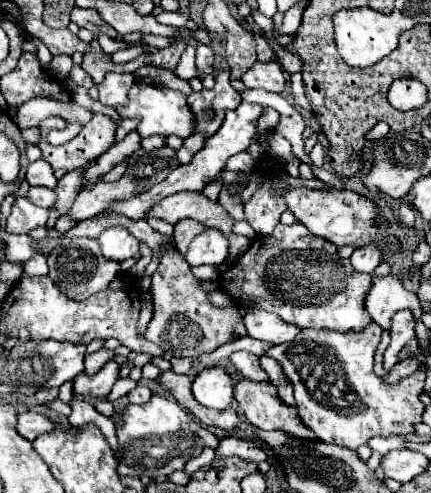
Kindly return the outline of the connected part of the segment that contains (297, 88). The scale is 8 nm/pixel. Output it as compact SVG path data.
M294 74L292 78L290 78L290 88L292 88L292 96L294 96L294 102L298 104L298 106L302 106L304 110L308 110L308 112L312 112L312 106L308 104L308 98L306 98L306 94L304 94L304 84L302 84L302 74Z

